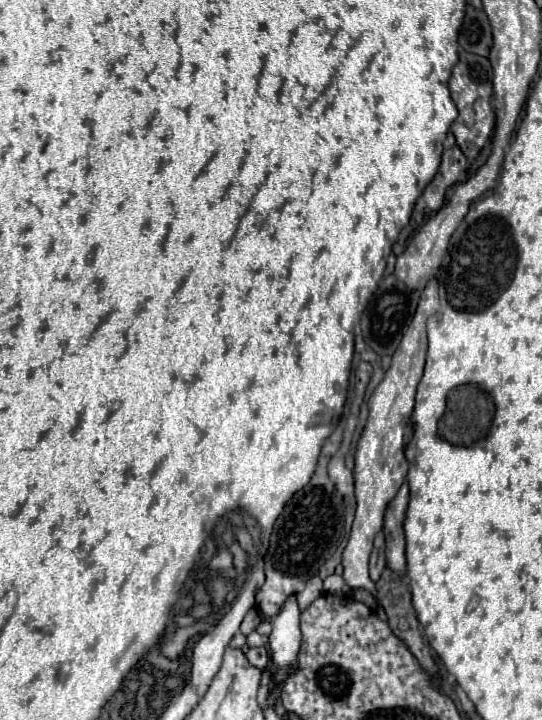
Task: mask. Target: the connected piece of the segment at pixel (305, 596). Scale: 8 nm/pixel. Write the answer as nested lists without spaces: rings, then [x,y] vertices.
[[[315,575],[313,579],[309,579],[309,583],[307,583],[307,587],[297,595],[297,605],[301,607],[301,611],[305,611],[317,597],[321,597],[323,595],[323,581]]]

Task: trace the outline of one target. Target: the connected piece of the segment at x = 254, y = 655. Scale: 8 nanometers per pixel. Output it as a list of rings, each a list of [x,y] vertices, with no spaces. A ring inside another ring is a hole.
[[[251,647],[247,651],[247,659],[251,665],[259,667],[259,669],[267,669],[269,667],[269,653],[265,647]]]

